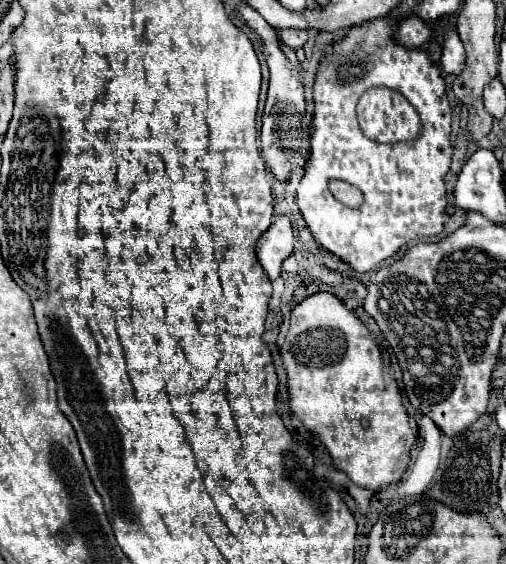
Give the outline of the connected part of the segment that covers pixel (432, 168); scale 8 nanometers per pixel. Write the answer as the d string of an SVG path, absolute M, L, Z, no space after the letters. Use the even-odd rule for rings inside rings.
M378 17L371 22L352 28L345 37L333 45L335 51L319 65L317 79L313 85L315 111L313 111L311 157L297 189L299 211L315 241L327 251L341 257L359 273L375 269L381 261L389 259L411 239L431 237L443 231L445 207L447 207L447 191L443 177L451 165L451 141L449 141L451 105L447 101L445 83L439 69L429 61L425 51L397 45L397 41L393 39L393 31L397 29L397 23L393 23L389 17ZM375 85L385 85L397 93L403 93L407 101L417 109L423 129L413 141L379 145L363 135L357 123L355 105L361 93ZM329 177L343 179L359 187L365 195L363 205L359 209L349 209L343 203L339 203L327 189Z

